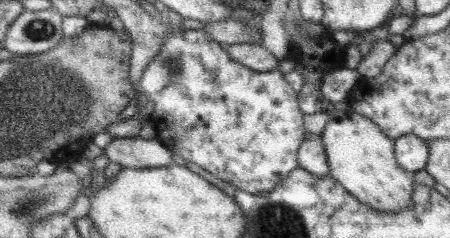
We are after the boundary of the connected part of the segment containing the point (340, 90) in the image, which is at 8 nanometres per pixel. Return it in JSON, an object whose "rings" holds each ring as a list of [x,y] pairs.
{"rings":[[[346,67],[332,69],[322,77],[319,92],[329,102],[344,102],[353,92],[361,77],[357,69]]]}

